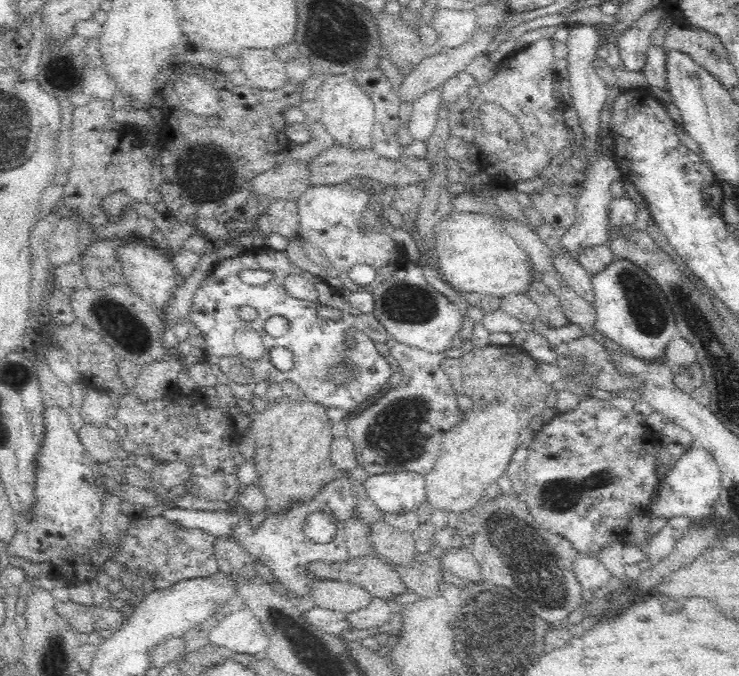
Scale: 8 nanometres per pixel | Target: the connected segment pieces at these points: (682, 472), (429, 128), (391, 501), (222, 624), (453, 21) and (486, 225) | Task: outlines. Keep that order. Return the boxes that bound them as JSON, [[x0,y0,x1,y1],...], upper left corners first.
[[648,448,721,524],[407,88,441,143],[363,471,427,515],[209,607,270,656],[434,10,476,48],[434,210,533,297]]

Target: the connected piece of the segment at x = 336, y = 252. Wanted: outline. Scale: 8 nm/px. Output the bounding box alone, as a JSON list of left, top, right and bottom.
[296,181,410,292]

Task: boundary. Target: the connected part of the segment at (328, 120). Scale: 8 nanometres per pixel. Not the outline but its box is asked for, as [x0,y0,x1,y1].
[314,74,374,150]

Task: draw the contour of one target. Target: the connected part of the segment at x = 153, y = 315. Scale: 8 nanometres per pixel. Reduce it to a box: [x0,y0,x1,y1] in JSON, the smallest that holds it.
[71,285,169,368]

